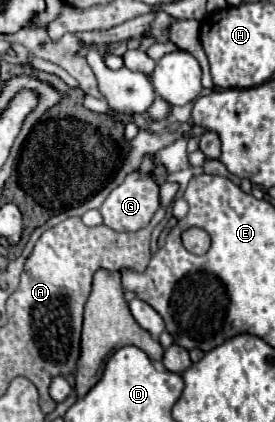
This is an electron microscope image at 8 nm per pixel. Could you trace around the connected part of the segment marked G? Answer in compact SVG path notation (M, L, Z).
M134 172L100 206L104 224L116 232L144 228L160 206L158 186L148 174Z

